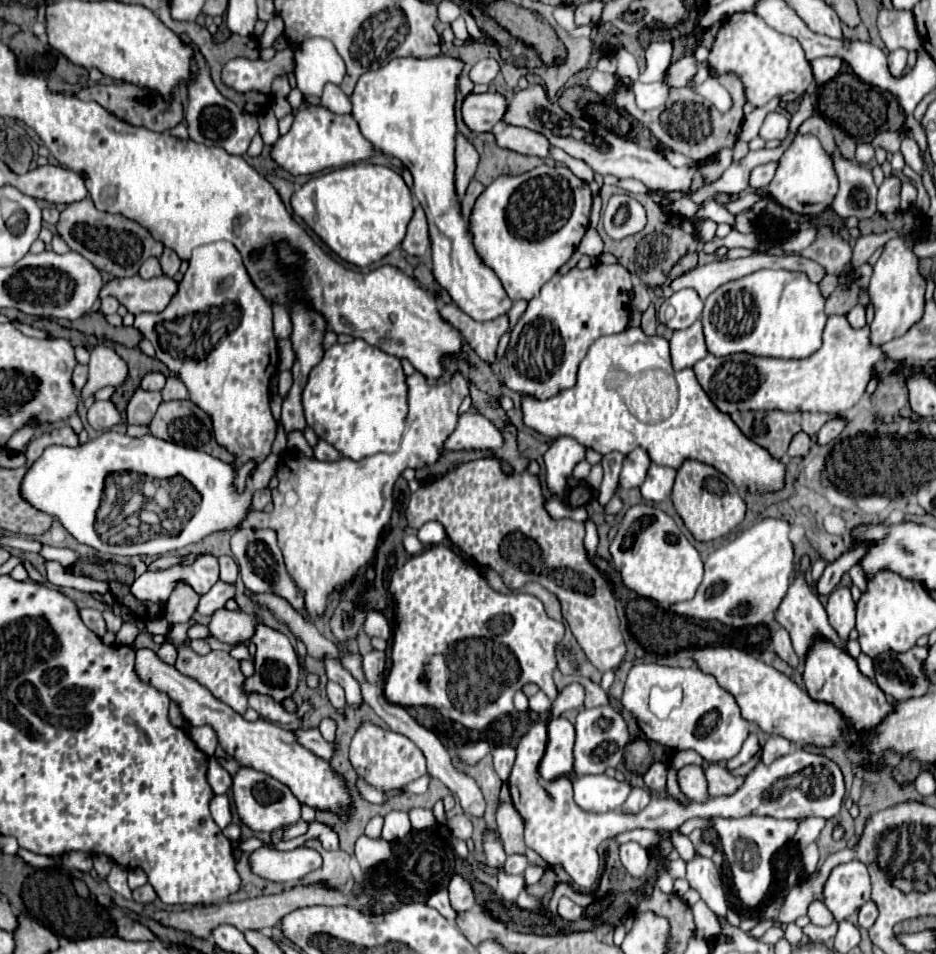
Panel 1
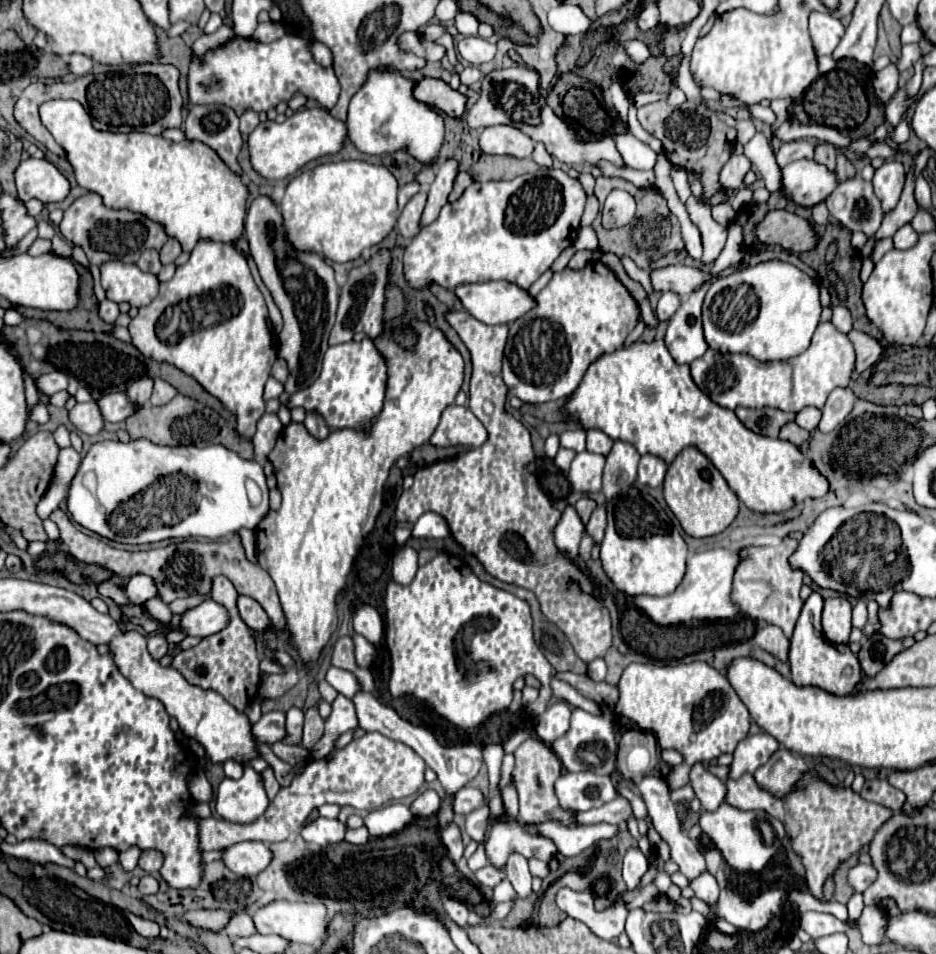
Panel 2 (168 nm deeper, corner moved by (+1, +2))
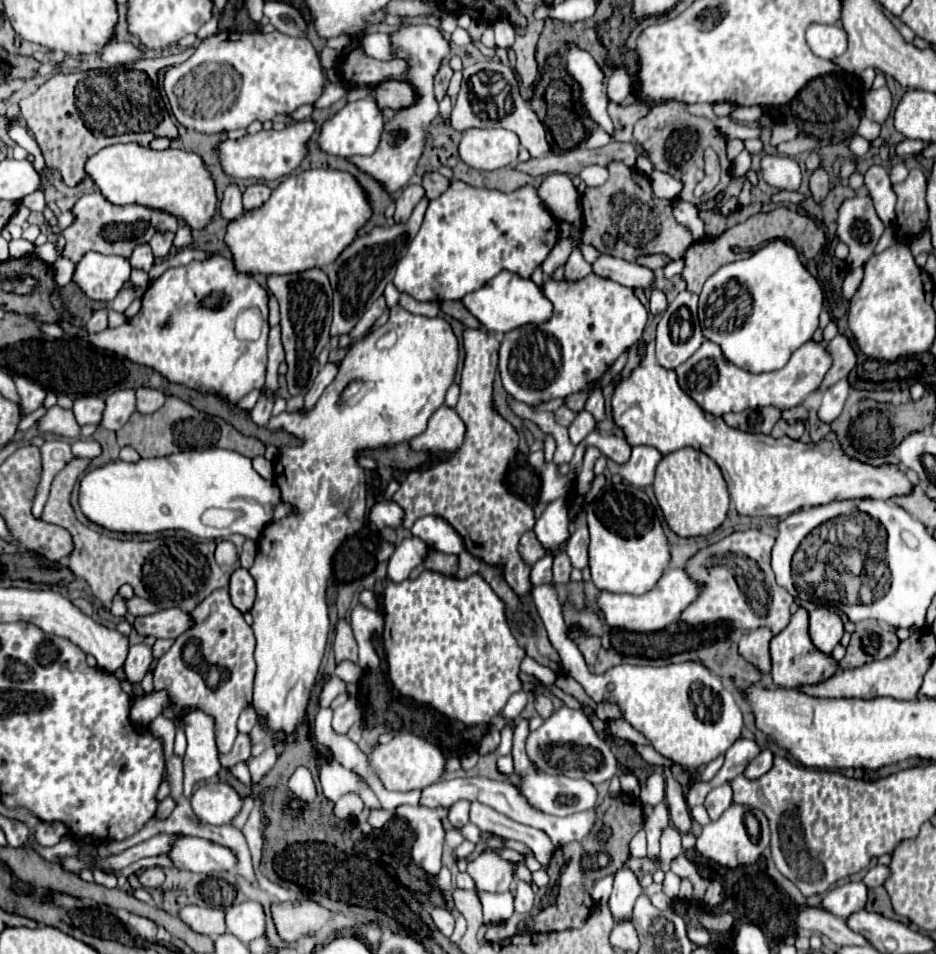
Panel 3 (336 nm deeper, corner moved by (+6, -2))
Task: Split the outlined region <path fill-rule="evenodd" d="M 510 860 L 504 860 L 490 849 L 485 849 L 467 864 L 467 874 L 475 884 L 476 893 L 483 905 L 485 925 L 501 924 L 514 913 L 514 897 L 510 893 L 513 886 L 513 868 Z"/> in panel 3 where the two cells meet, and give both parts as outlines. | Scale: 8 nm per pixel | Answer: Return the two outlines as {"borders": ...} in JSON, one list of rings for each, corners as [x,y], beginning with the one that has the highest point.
{"borders":[[[[485,849],[467,864],[467,874],[475,884],[477,895],[482,892],[502,893],[513,886],[513,868],[510,860],[504,860],[490,849]]],[[[510,891],[502,893],[482,892],[478,898],[483,905],[483,922],[485,925],[501,924],[514,913],[514,897]]]]}

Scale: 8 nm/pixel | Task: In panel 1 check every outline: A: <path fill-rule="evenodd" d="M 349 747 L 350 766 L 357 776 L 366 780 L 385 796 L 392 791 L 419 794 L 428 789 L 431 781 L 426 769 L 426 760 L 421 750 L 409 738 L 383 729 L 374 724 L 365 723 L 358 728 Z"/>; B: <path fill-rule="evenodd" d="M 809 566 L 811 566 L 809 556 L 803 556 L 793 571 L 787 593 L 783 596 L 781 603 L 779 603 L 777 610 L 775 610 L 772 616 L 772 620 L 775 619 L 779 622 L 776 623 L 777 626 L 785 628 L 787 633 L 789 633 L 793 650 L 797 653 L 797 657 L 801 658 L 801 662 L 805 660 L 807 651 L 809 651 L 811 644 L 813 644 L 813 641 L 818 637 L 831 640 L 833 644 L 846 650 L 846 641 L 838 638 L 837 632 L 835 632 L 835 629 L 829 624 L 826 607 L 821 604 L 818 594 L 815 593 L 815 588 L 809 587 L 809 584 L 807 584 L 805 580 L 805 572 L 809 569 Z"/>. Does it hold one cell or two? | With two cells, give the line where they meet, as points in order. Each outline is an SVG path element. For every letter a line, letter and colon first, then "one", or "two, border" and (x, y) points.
A: two, border (427, 774), (425, 773), (411, 781), (403, 791)
B: one

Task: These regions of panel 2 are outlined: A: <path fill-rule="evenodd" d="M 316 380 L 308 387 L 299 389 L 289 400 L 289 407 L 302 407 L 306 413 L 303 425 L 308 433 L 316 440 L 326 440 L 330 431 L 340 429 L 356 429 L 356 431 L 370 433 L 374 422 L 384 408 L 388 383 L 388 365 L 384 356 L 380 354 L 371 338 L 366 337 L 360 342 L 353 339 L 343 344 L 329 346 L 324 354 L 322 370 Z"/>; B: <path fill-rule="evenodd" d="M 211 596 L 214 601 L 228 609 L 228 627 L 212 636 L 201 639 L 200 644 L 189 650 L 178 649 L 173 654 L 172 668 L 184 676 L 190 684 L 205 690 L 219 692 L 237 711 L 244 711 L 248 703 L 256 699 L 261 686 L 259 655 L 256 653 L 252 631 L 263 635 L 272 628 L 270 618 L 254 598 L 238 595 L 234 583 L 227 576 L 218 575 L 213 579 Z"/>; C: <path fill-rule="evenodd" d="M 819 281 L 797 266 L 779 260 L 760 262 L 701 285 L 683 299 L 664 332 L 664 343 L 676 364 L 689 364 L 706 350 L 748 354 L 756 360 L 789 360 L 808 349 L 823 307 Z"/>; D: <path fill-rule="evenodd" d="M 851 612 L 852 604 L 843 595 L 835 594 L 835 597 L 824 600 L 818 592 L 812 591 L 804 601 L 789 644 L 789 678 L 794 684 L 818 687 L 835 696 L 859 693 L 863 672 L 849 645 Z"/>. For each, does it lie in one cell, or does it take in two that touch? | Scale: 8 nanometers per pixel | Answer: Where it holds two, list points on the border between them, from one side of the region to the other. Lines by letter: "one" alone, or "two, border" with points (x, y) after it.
A: two, border (307, 413), (309, 411), (317, 413), (331, 430)
B: two, border (238, 595), (236, 607), (239, 617), (252, 630)
C: two, border (710, 283), (700, 308), (703, 337), (709, 348)
D: two, border (825, 600), (820, 617), (823, 635), (829, 641), (848, 643)

